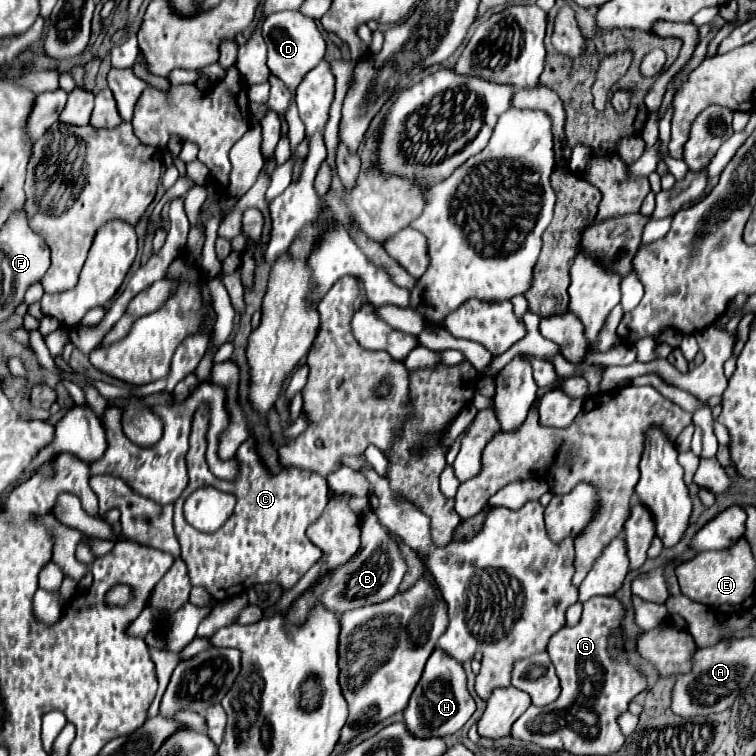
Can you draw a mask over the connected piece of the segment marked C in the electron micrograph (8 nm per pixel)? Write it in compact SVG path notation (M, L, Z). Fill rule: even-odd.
M200 408L192 422L190 450L186 458L190 484L174 502L174 532L182 546L182 560L190 570L192 586L206 588L210 596L218 602L230 600L246 592L254 584L274 582L274 578L284 590L290 590L320 560L320 550L306 538L306 528L316 520L316 516L320 516L320 512L328 504L330 490L326 480L320 474L304 472L298 468L282 470L278 476L270 476L256 454L252 438L246 440L236 452L240 476L236 476L236 480L230 482L218 480L208 470L208 464L204 460L206 426L206 408ZM202 486L214 486L222 492L236 496L234 514L226 520L226 524L220 530L212 534L198 532L184 518L184 502L194 490Z

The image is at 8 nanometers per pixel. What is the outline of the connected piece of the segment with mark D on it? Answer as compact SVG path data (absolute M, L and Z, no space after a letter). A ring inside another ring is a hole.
M278 12L268 16L262 24L262 34L268 44L268 68L276 78L286 84L290 92L294 92L306 72L310 72L324 58L326 42L316 22L302 16L300 12Z

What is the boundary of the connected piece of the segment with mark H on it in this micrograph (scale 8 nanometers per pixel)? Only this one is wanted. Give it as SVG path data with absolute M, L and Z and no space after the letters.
M434 650L434 654L428 658L424 674L416 686L416 690L410 696L410 702L404 710L404 724L408 732L416 738L432 738L432 736L452 736L456 734L474 714L476 704L466 688L466 672L464 668L446 656L440 650Z

